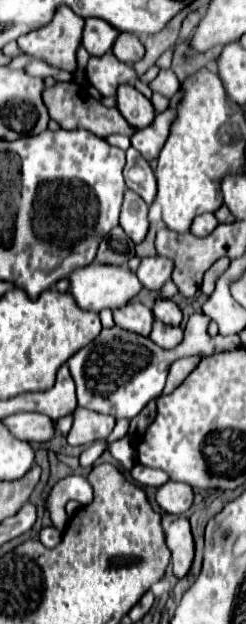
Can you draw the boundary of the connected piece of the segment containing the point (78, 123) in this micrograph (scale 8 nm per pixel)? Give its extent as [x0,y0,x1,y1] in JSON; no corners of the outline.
[44,82,132,138]

